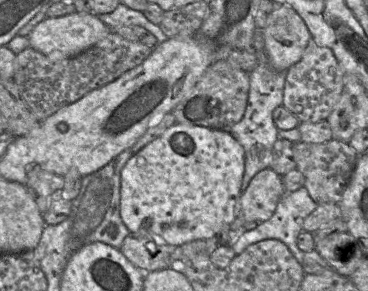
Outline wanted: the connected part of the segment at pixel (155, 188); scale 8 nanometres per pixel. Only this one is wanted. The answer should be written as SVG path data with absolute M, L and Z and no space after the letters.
M174 124L160 137L147 144L132 155L121 170L120 175L120 216L128 230L143 238L153 238L158 244L179 246L194 240L209 239L215 236L224 225L230 225L237 216L241 185L245 168L245 154L242 145L232 136L230 131L223 131L203 126Z

